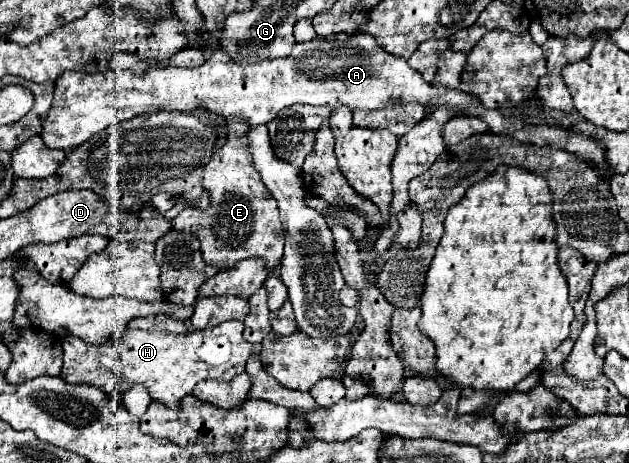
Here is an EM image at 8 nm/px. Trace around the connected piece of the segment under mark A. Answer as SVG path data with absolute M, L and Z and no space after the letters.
M345 33L333 35L331 39L315 37L307 43L295 43L289 57L261 61L261 65L233 65L223 49L215 49L211 57L195 69L149 67L143 75L135 75L129 69L117 73L65 71L55 81L55 97L41 139L51 149L75 149L109 125L151 111L191 113L195 109L207 109L221 117L247 117L249 125L255 127L273 121L281 109L297 103L325 105L335 111L343 105L351 109L381 109L397 101L433 103L437 107L449 103L461 117L481 117L497 135L511 135L519 141L533 141L535 145L553 145L595 161L597 169L607 169L605 151L597 141L593 143L591 137L581 137L579 133L555 125L527 127L521 119L505 117L499 109L485 109L477 97L467 97L467 93L461 93L459 89L433 89L419 73L409 69L405 59L377 49L373 37Z

